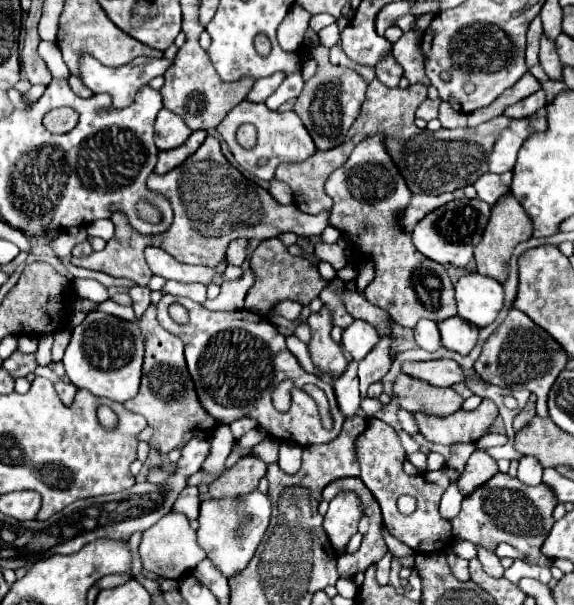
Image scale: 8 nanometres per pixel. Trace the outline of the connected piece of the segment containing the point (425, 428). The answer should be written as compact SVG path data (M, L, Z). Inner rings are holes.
M482 399L478 409L472 411L460 409L448 417L414 413L420 433L428 441L442 445L478 442L482 435L488 433L496 417L498 417L498 407L490 399Z

